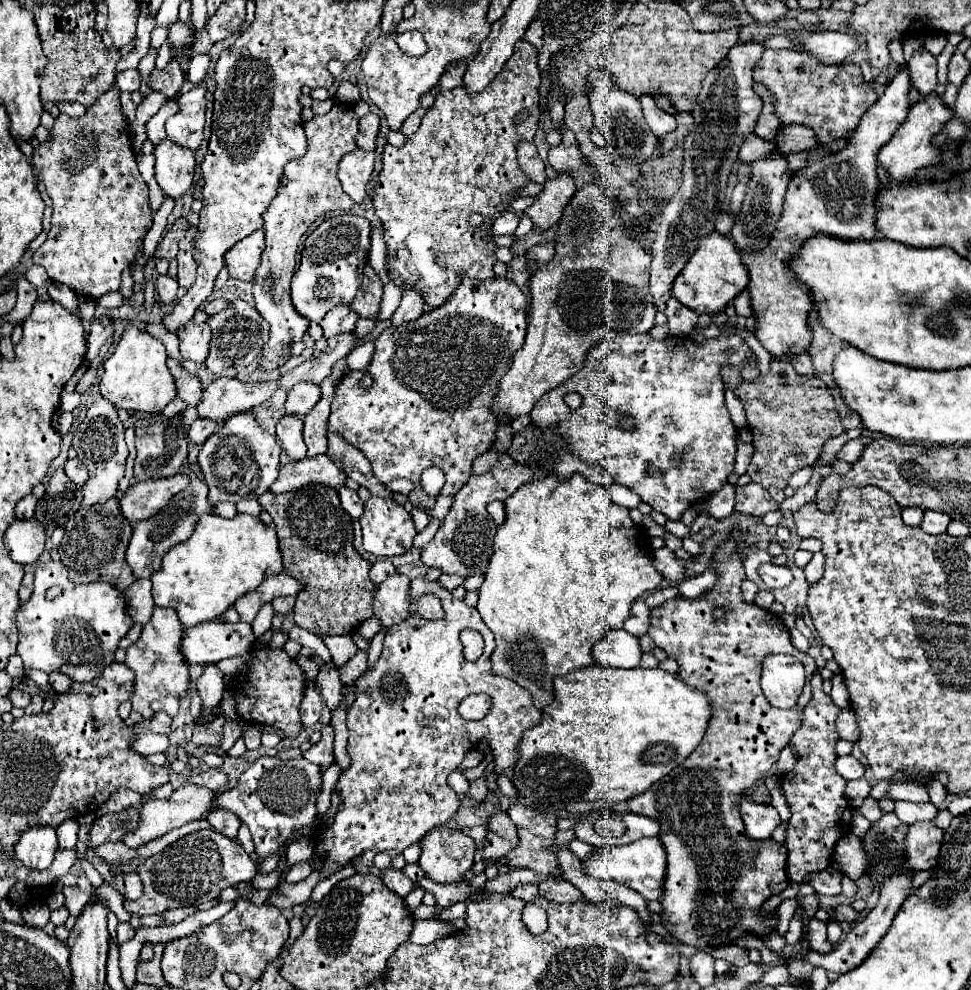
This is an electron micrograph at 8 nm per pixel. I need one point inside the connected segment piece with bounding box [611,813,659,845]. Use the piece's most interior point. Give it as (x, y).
(638, 826)

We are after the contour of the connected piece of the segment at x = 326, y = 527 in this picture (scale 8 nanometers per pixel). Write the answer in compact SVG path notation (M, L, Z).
M307 485L307 489L297 489L279 495L261 495L257 499L261 507L273 517L277 525L279 551L283 557L285 571L303 581L307 587L299 593L295 603L295 625L305 627L317 635L344 635L357 629L359 623L371 617L371 595L375 593L375 585L369 581L371 563L363 561L361 555L353 547L353 523L349 513L339 503L337 489L323 489L321 485Z

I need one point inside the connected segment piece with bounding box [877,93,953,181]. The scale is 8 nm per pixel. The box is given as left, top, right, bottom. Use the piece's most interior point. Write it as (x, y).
(910, 149)

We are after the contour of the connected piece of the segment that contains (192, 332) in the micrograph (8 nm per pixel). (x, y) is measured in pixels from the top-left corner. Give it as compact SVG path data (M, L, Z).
M189 321L183 331L179 333L181 339L181 355L183 359L195 361L195 363L205 363L207 353L209 353L209 343L211 343L211 327L207 323L193 323Z

